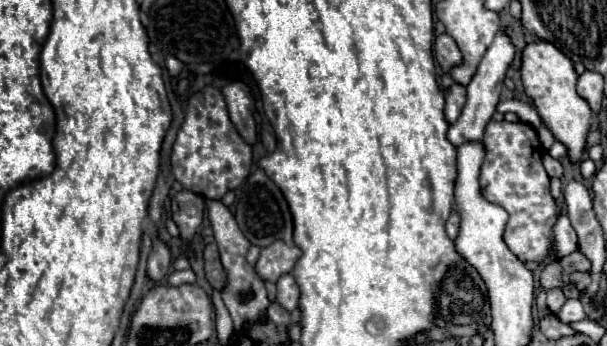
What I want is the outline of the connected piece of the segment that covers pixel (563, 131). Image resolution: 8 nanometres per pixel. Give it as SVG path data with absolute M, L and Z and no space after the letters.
M534 40L528 42L522 50L522 84L526 90L526 96L532 98L542 122L550 126L550 132L556 140L560 140L574 162L580 160L582 150L586 146L586 134L590 128L590 104L578 96L576 92L576 70L572 66L572 60L558 50L552 42L546 40Z

